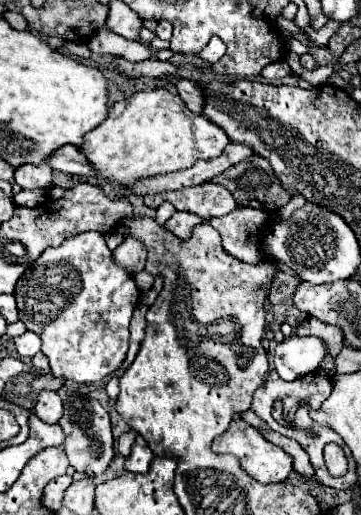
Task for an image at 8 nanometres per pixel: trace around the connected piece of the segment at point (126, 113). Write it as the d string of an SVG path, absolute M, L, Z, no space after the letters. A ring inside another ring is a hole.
M146 88L116 102L108 118L86 134L80 150L96 162L98 178L124 186L140 178L188 168L198 158L216 158L228 144L224 130L212 126L208 118L192 114L176 92Z

